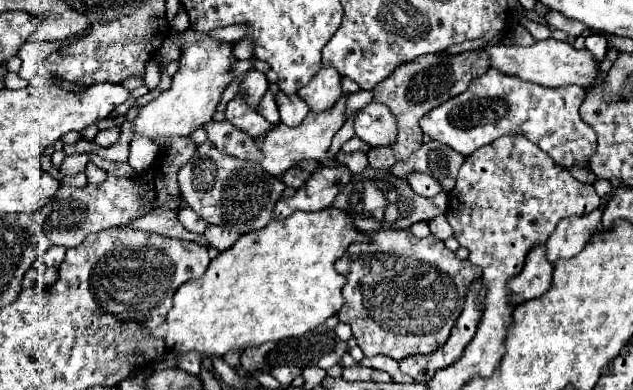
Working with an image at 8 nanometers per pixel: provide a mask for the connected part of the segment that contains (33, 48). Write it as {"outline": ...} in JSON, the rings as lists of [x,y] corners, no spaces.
{"outline":[[[25,42],[19,50],[19,58],[23,60],[23,66],[19,70],[19,76],[29,80],[31,76],[35,76],[37,72],[43,72],[43,62],[45,62],[45,54],[51,54],[57,48],[55,42]]]}

